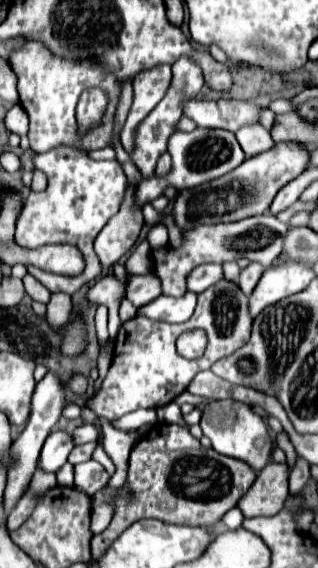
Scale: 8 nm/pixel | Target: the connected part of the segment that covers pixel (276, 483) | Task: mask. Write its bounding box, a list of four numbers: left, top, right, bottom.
[238,462,288,518]

